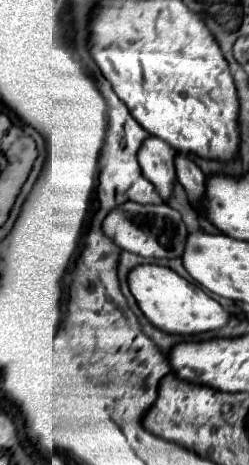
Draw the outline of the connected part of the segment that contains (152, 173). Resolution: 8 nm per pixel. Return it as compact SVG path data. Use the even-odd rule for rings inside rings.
M150 135L138 151L138 163L142 167L142 173L144 177L148 177L148 181L154 181L162 201L168 201L176 179L174 157L176 157L176 151L168 147L166 141L154 135Z

